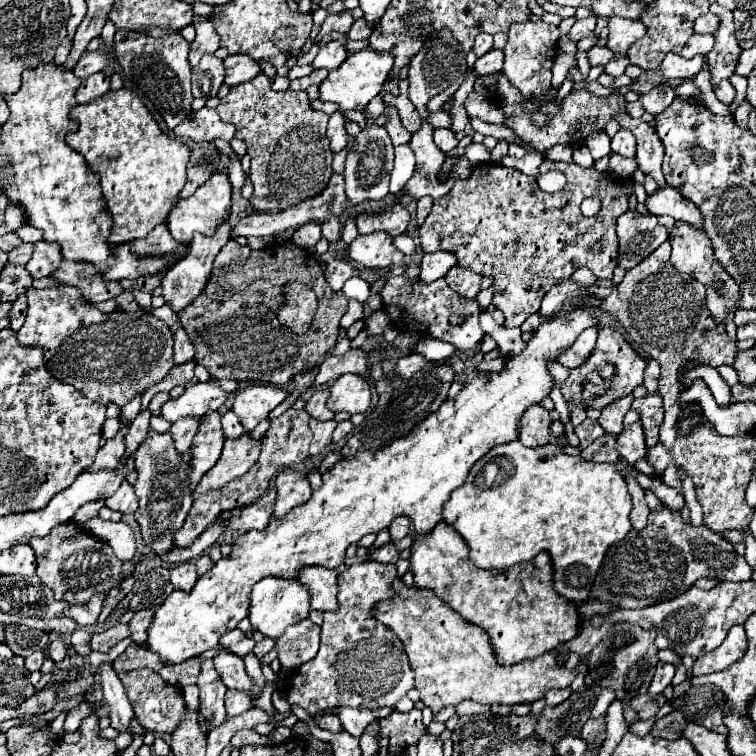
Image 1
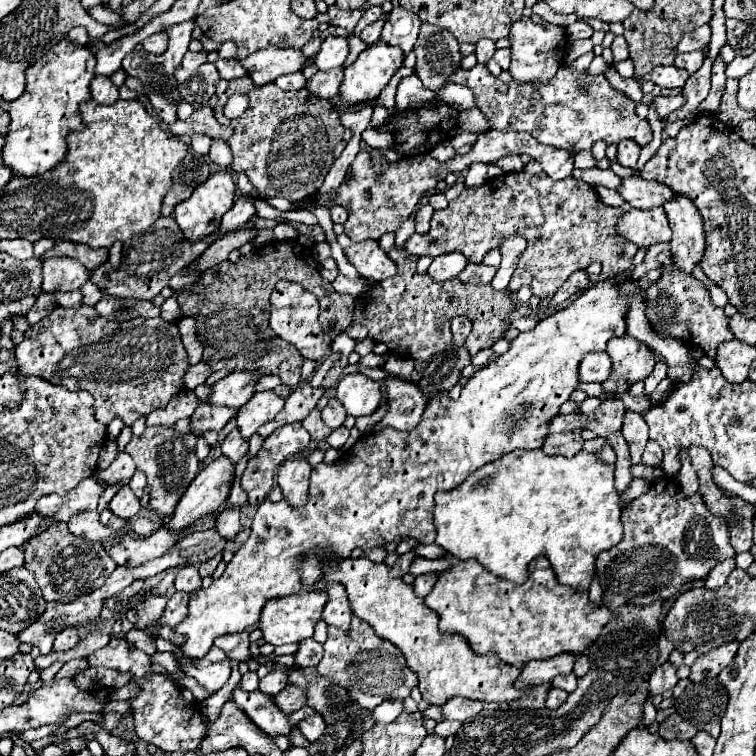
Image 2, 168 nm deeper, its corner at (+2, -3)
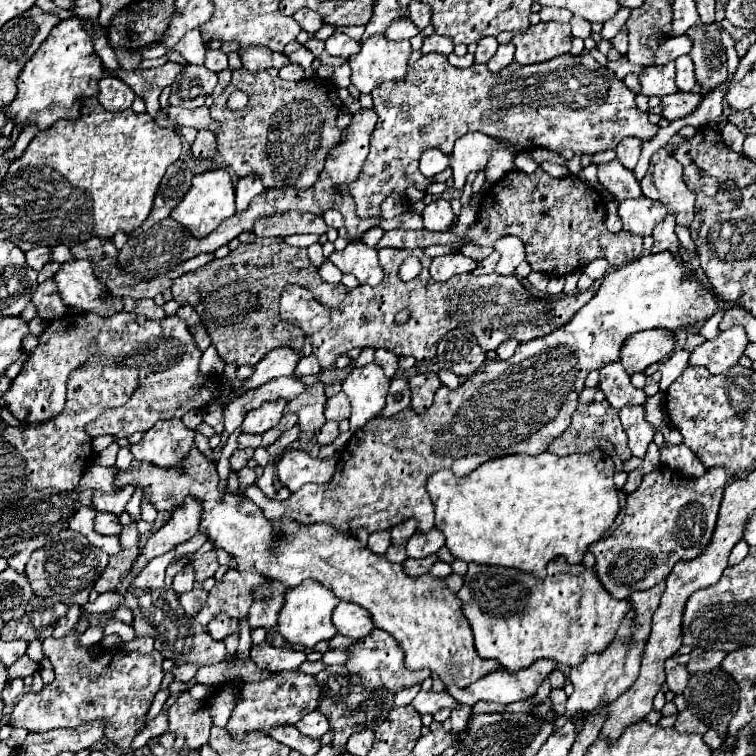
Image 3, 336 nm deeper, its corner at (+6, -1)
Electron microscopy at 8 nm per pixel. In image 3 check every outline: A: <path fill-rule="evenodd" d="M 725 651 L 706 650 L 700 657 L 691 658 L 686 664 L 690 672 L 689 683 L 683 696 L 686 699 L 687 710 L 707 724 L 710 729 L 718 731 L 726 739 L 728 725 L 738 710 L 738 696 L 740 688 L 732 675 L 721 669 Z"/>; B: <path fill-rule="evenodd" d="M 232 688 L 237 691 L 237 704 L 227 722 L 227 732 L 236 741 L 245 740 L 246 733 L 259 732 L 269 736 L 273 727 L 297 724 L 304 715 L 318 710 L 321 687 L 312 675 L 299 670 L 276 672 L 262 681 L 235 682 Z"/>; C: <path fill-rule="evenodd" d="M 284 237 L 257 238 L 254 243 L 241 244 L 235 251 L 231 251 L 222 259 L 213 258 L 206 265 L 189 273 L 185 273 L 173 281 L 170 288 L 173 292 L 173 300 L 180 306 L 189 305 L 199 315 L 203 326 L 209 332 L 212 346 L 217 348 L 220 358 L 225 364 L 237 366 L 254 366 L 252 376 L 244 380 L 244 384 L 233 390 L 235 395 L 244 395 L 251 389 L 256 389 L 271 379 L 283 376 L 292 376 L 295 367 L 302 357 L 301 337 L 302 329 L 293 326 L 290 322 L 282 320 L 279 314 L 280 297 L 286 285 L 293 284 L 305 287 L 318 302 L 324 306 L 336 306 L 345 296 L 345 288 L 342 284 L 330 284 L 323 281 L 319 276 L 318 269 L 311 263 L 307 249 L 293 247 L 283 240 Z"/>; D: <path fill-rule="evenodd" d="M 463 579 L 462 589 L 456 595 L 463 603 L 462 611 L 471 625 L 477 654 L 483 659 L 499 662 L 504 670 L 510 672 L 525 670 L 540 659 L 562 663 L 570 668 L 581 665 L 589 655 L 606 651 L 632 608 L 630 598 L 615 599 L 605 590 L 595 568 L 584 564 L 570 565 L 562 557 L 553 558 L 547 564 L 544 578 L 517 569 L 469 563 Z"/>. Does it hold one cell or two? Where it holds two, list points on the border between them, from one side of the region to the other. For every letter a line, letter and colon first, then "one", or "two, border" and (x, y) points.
A: two, border (719, 666), (704, 670), (690, 674)
B: one
C: two, border (300, 353), (294, 347), (288, 345), (278, 346), (270, 350), (253, 365)
D: one

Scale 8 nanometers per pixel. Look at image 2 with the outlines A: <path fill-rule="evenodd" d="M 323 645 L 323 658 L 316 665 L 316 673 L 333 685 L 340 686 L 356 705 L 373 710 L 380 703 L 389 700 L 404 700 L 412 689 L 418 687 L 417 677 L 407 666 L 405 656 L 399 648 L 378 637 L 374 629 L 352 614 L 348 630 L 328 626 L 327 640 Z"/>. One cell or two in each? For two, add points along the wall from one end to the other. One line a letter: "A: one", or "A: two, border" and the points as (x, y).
A: one

